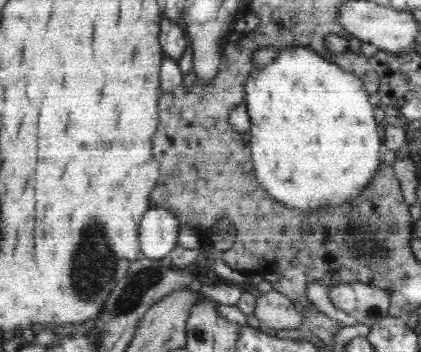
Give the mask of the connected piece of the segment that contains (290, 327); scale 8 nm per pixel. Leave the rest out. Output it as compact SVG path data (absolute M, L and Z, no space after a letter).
M276 288L257 298L255 316L262 326L274 331L296 331L303 318L294 304Z

